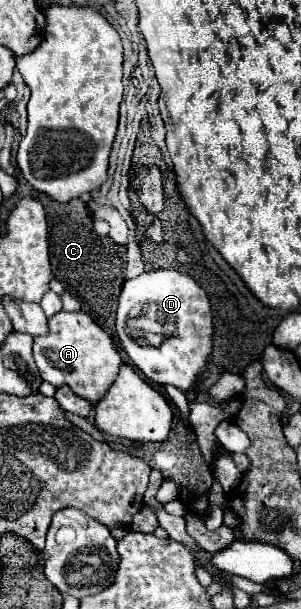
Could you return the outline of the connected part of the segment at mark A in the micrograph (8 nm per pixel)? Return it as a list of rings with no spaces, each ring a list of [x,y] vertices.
[[[60,311],[48,319],[48,325],[50,333],[46,337],[36,337],[34,341],[34,359],[40,377],[54,387],[68,385],[74,393],[96,405],[98,399],[102,399],[102,395],[114,383],[122,365],[122,357],[116,351],[112,337],[82,311]]]

